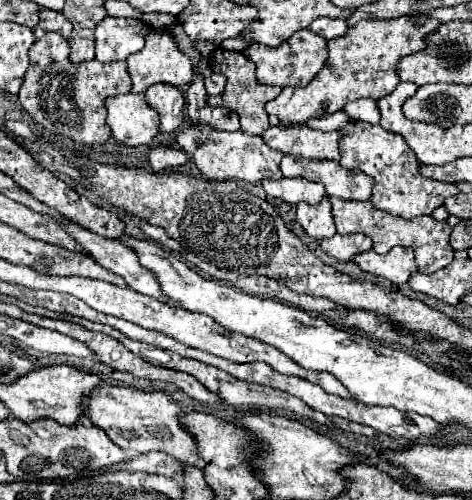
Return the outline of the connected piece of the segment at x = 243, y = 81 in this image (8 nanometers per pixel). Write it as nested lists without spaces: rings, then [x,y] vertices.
[[[215,48],[209,60],[211,60],[211,68],[215,72],[221,72],[227,78],[227,86],[225,86],[225,92],[221,96],[209,96],[207,106],[223,106],[223,108],[229,108],[229,110],[237,112],[237,116],[241,120],[241,130],[247,132],[247,134],[261,136],[269,128],[269,116],[265,112],[265,104],[269,100],[277,98],[283,88],[259,84],[255,80],[255,66],[243,52],[231,52],[231,50]]]

